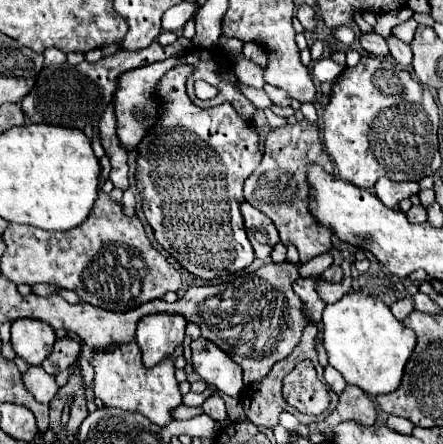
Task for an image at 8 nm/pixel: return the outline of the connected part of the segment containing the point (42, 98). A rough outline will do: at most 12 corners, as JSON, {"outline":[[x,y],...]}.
{"outline":[[153,42],[99,62],[43,68],[21,100],[29,122],[83,130],[113,102],[125,70],[181,56]]}

